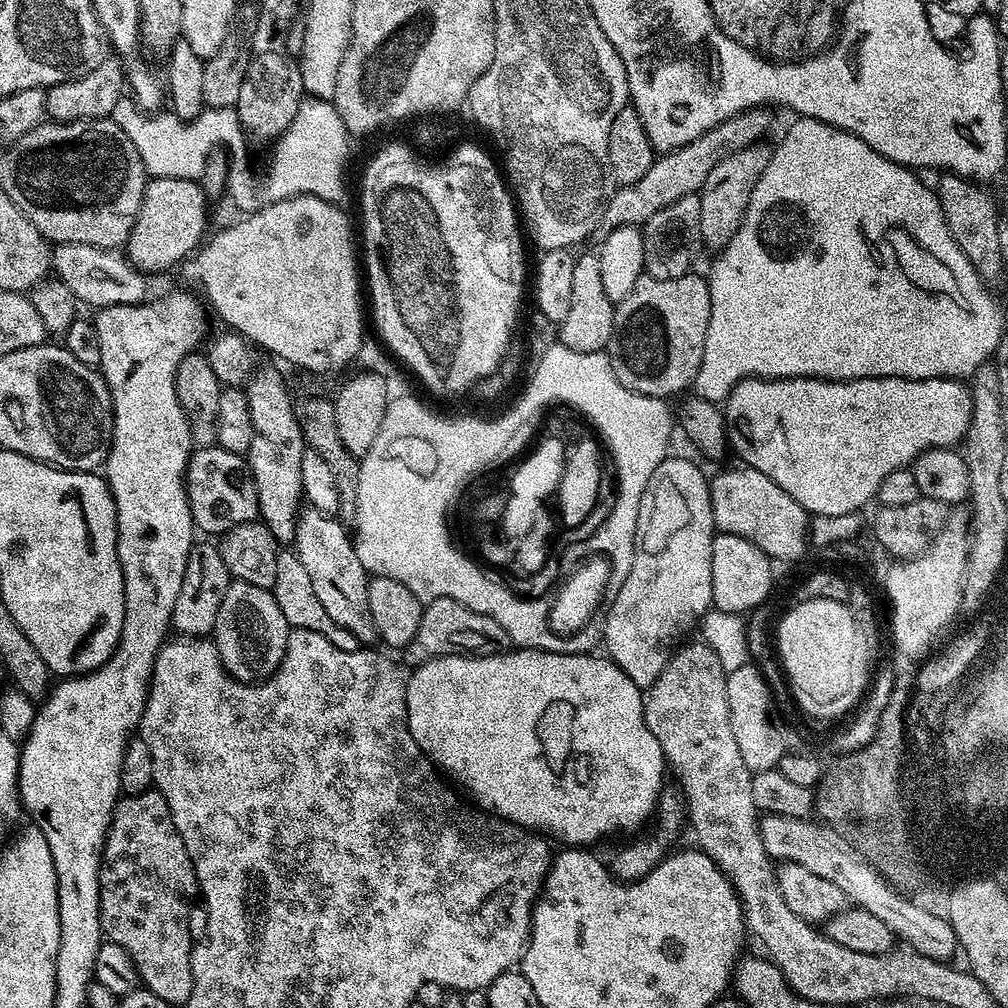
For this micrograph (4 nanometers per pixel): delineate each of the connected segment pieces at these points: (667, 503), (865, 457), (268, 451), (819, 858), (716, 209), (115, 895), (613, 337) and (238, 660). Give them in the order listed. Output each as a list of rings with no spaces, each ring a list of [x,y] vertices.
[[[669,454],[650,474],[642,502],[638,502],[638,522],[634,534],[634,562],[626,582],[618,590],[612,604],[607,605],[602,629],[602,644],[608,647],[607,659],[613,660],[624,671],[626,678],[641,690],[652,687],[653,682],[668,665],[668,658],[685,639],[688,631],[701,623],[712,602],[712,538],[717,535],[714,514],[710,506],[710,480],[692,460]]]
[[[795,376],[770,380],[767,378],[749,378],[738,382],[728,399],[723,401],[722,411],[724,423],[728,429],[728,443],[733,453],[741,456],[743,463],[749,468],[758,470],[770,477],[775,484],[782,486],[794,502],[804,507],[804,511],[812,516],[850,516],[859,513],[859,508],[869,499],[875,497],[878,486],[890,473],[898,468],[908,468],[927,448],[951,448],[963,441],[972,421],[972,393],[964,380],[909,380],[903,376],[875,376],[861,380],[816,380],[812,376]]]
[[[274,368],[259,370],[253,373],[244,388],[254,425],[254,437],[246,459],[258,492],[259,517],[276,540],[286,544],[296,537],[296,522],[302,508],[301,462],[306,445],[297,422],[294,400],[291,400],[281,374]]]
[[[765,815],[760,820],[760,837],[773,861],[806,866],[810,874],[818,874],[818,878],[834,882],[847,901],[880,918],[901,941],[920,940],[919,947],[927,955],[937,958],[948,958],[952,948],[954,952],[952,926],[947,919],[942,918],[939,911],[928,916],[932,908],[920,912],[920,908],[904,908],[900,900],[892,900],[892,892],[888,892],[888,888],[884,888],[884,884],[872,876],[872,868],[868,868],[868,864],[860,864],[860,856],[856,856],[856,852],[852,852],[852,848],[848,848],[848,844],[840,840],[841,836],[834,834],[827,824],[812,818]]]
[[[768,142],[751,144],[746,146],[746,150],[738,150],[730,154],[730,158],[722,158],[722,162],[718,162],[714,170],[710,170],[706,182],[700,187],[698,193],[702,206],[702,238],[705,249],[722,249],[730,242],[730,238],[734,238],[748,209],[750,194],[758,178],[762,178],[762,170],[766,170],[770,162],[772,150],[773,145]]]
[[[149,790],[142,794],[124,796],[117,800],[116,808],[112,811],[112,821],[108,827],[108,833],[104,839],[104,849],[100,852],[100,930],[106,937],[107,943],[122,946],[126,954],[134,962],[134,966],[140,975],[140,983],[148,988],[162,1002],[170,1006],[187,1005],[190,998],[190,990],[194,990],[194,974],[192,973],[192,950],[194,947],[194,935],[192,936],[192,899],[197,899],[198,885],[194,866],[190,862],[190,854],[186,854],[186,842],[182,842],[182,834],[178,834],[178,826],[174,826],[174,818],[170,814],[170,806],[166,806],[166,798],[155,790]]]
[[[645,274],[638,278],[638,282],[634,282],[634,290],[630,290],[630,294],[626,294],[626,298],[622,298],[615,305],[613,333],[610,334],[606,355],[612,373],[616,375],[618,382],[622,382],[622,386],[626,386],[626,390],[643,396],[673,398],[672,396],[679,397],[695,385],[696,375],[702,366],[706,330],[710,326],[708,281],[703,275],[696,275],[689,274],[663,280]]]
[[[233,579],[226,590],[226,598],[222,598],[222,606],[218,606],[218,618],[214,629],[214,643],[222,666],[234,679],[243,684],[259,684],[267,680],[278,670],[288,649],[289,626],[286,618],[282,618],[282,610],[278,610],[278,602],[271,591],[262,586],[254,586],[250,582]]]

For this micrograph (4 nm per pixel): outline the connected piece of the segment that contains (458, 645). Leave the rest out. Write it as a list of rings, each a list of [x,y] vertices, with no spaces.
[[[438,598],[424,604],[422,622],[418,622],[418,634],[403,649],[403,663],[408,666],[425,664],[434,658],[475,654],[486,656],[497,652],[507,652],[513,647],[512,639],[494,622],[494,618],[486,618],[486,614],[478,614],[462,602],[454,602],[454,598]]]

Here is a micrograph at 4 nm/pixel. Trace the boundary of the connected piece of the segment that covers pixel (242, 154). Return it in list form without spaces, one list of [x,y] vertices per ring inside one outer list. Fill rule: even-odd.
[[[308,96],[298,106],[298,114],[290,122],[290,126],[281,134],[279,140],[271,145],[272,157],[268,160],[268,169],[264,176],[252,172],[248,165],[248,148],[246,137],[240,119],[235,108],[210,108],[205,107],[193,120],[180,120],[166,110],[157,114],[144,111],[137,106],[135,99],[123,98],[114,106],[110,118],[134,142],[134,150],[138,150],[138,158],[142,158],[142,166],[149,177],[178,178],[179,180],[199,181],[204,174],[204,164],[212,155],[217,146],[228,144],[227,155],[230,157],[228,165],[227,199],[232,199],[236,208],[241,208],[241,213],[247,214],[262,208],[266,204],[273,204],[279,200],[289,200],[295,196],[313,196],[329,200],[332,204],[339,205],[344,196],[344,167],[348,164],[348,140],[350,134],[338,114],[338,110],[332,105],[331,100],[319,100],[316,96]]]

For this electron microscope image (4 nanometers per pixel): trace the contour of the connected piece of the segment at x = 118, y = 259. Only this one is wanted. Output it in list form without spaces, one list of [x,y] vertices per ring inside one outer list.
[[[64,243],[55,245],[51,253],[53,273],[57,279],[65,282],[79,303],[99,310],[112,305],[134,305],[147,301],[147,277],[133,267],[121,251],[86,243]]]

